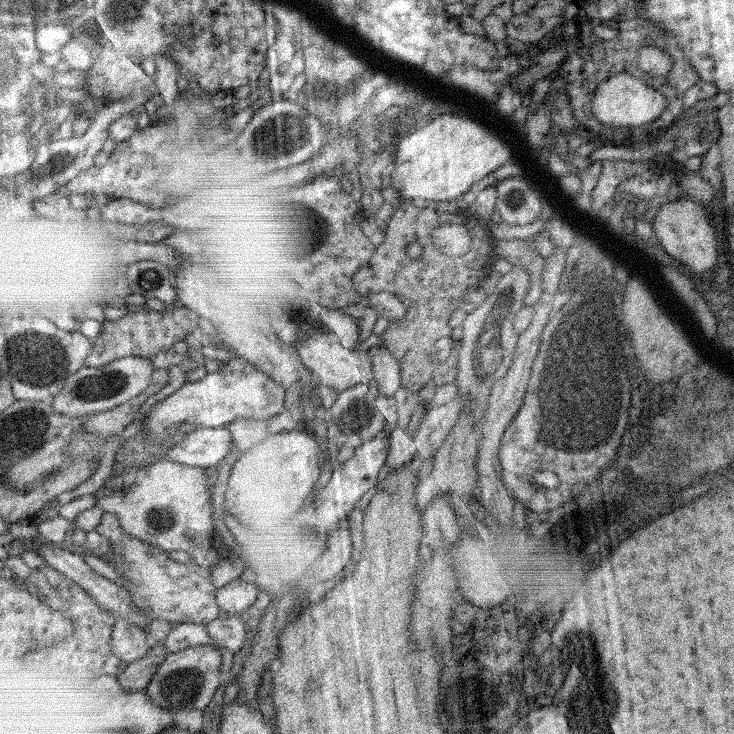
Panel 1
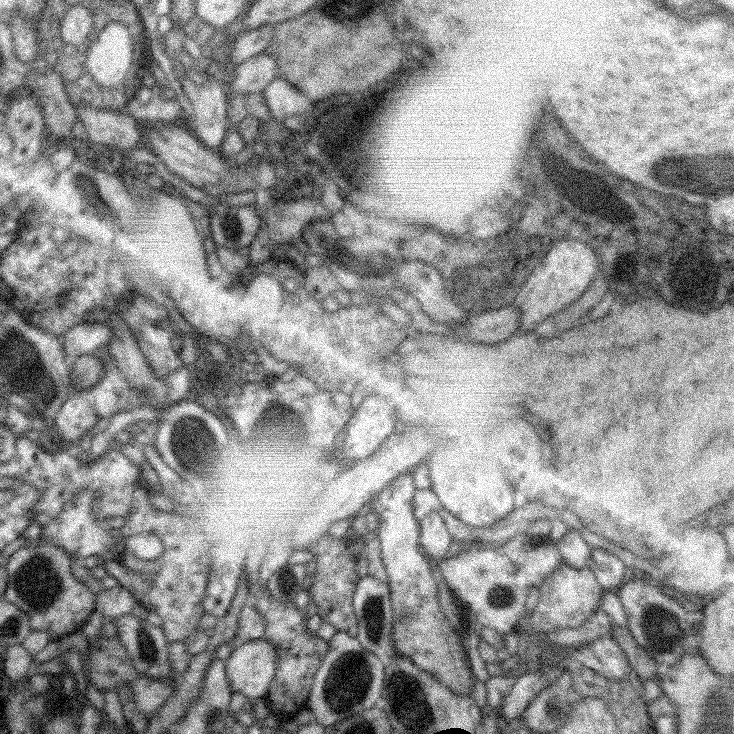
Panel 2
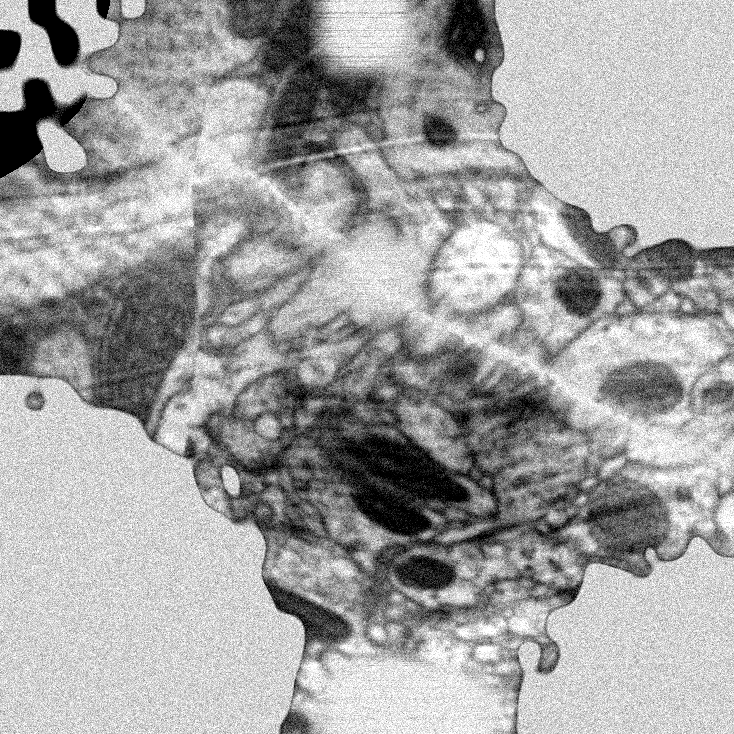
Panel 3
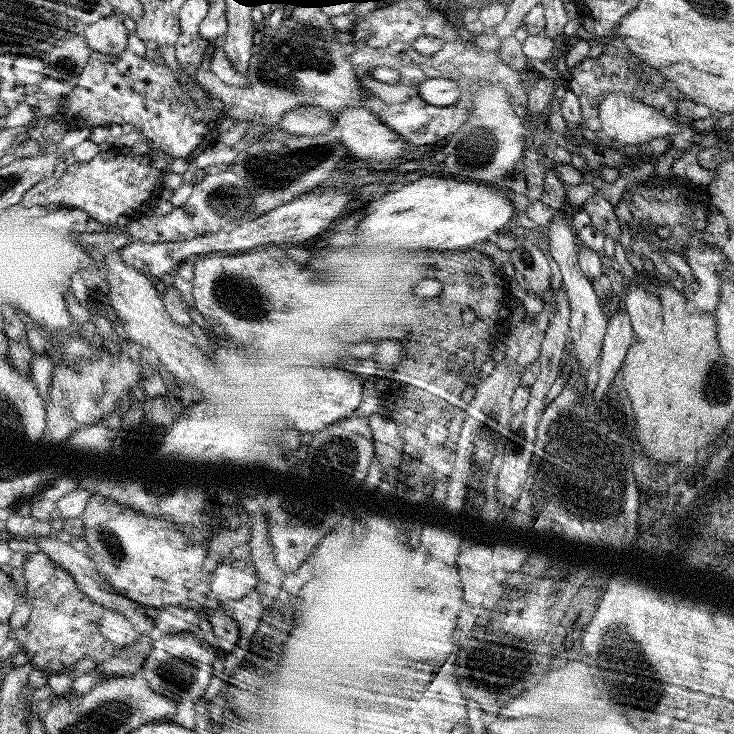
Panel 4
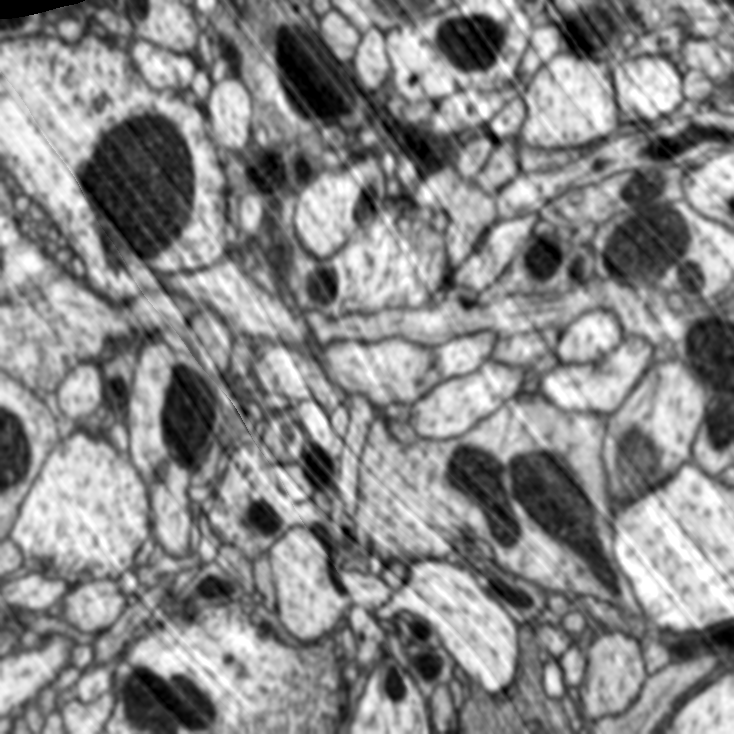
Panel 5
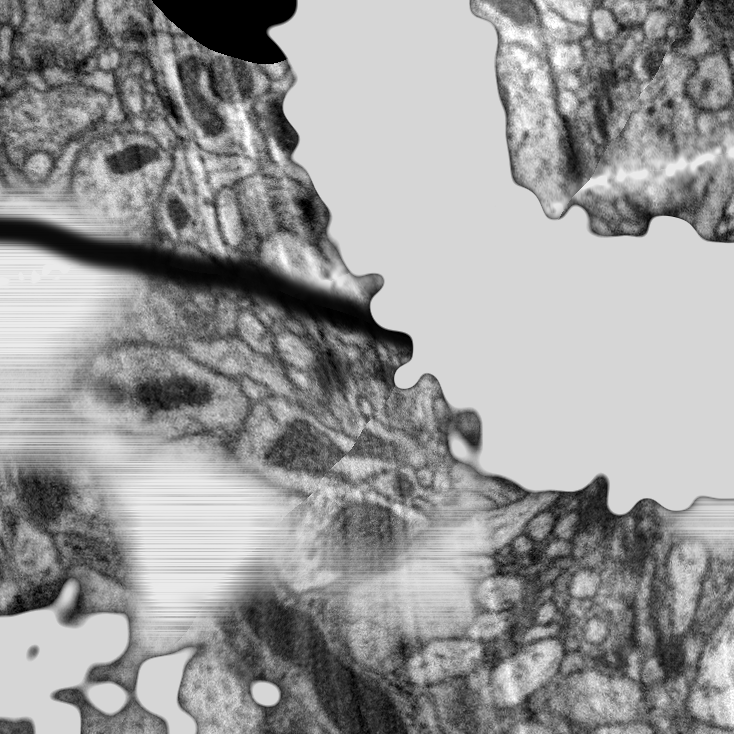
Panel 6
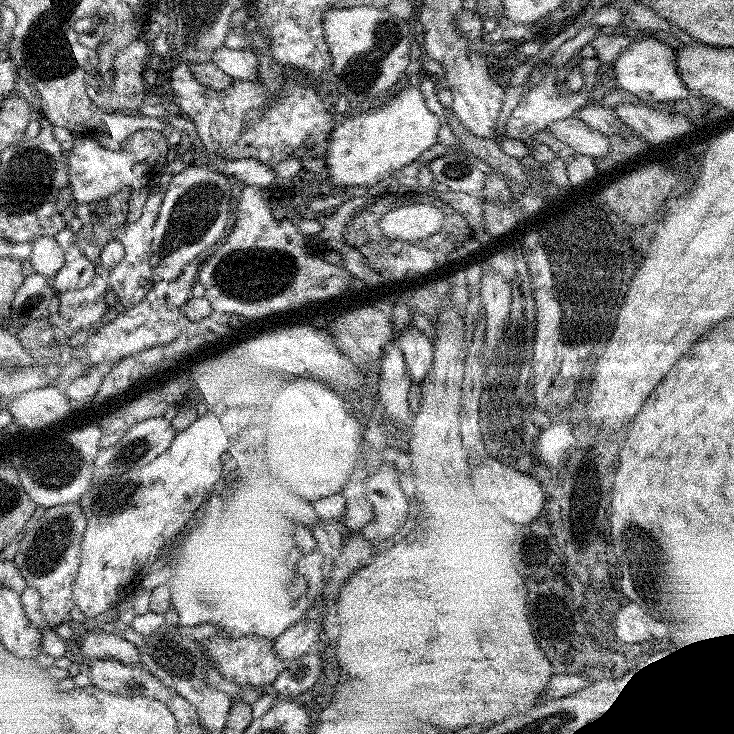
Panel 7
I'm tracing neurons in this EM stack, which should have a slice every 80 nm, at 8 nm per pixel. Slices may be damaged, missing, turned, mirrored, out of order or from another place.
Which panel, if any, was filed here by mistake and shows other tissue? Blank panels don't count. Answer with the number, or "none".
5

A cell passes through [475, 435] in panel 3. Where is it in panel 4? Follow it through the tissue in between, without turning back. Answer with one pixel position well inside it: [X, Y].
[71, 398]

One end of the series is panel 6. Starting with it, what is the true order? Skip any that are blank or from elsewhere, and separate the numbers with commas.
6, 4, 1, 2, 7, 3

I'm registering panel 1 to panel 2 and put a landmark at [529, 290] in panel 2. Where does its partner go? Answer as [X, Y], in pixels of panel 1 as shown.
[468, 537]

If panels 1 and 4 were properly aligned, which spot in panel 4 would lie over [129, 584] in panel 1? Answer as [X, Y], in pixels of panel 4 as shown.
[119, 564]

